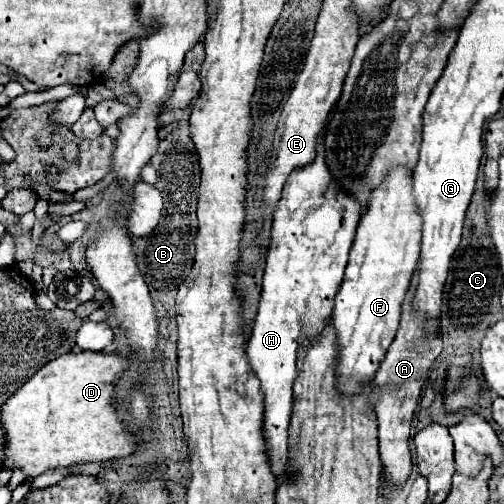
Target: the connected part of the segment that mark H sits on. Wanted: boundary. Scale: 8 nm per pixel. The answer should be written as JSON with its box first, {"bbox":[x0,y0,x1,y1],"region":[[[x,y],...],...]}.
{"bbox":[247,139,361,481],"region":[[[321,139],[313,165],[291,173],[283,187],[279,207],[273,215],[273,243],[267,253],[259,311],[247,341],[247,361],[263,393],[263,425],[275,481],[281,481],[287,465],[287,427],[293,405],[291,387],[297,377],[297,353],[305,339],[319,337],[327,327],[333,297],[343,281],[349,249],[361,219],[357,201],[345,193],[335,199],[325,197],[329,177]]]}

